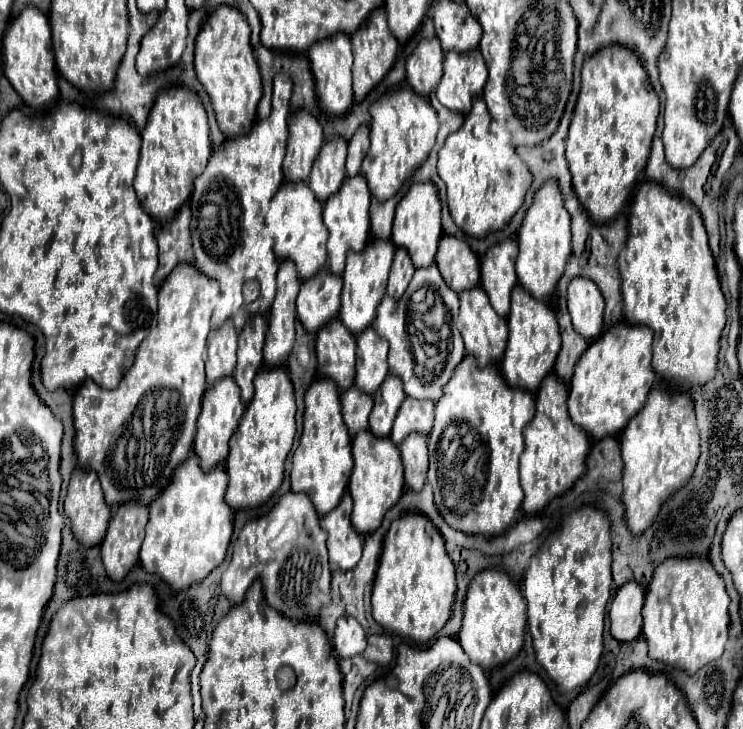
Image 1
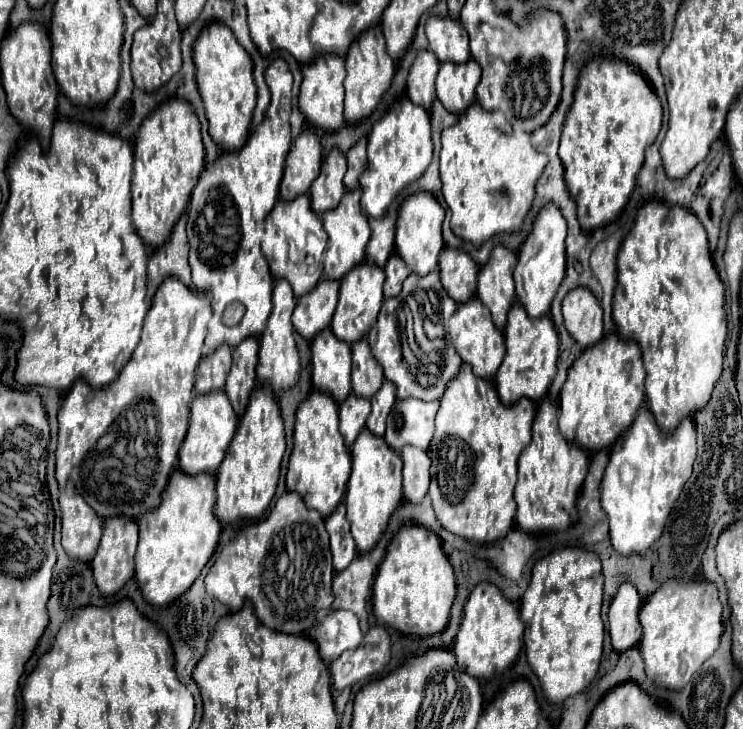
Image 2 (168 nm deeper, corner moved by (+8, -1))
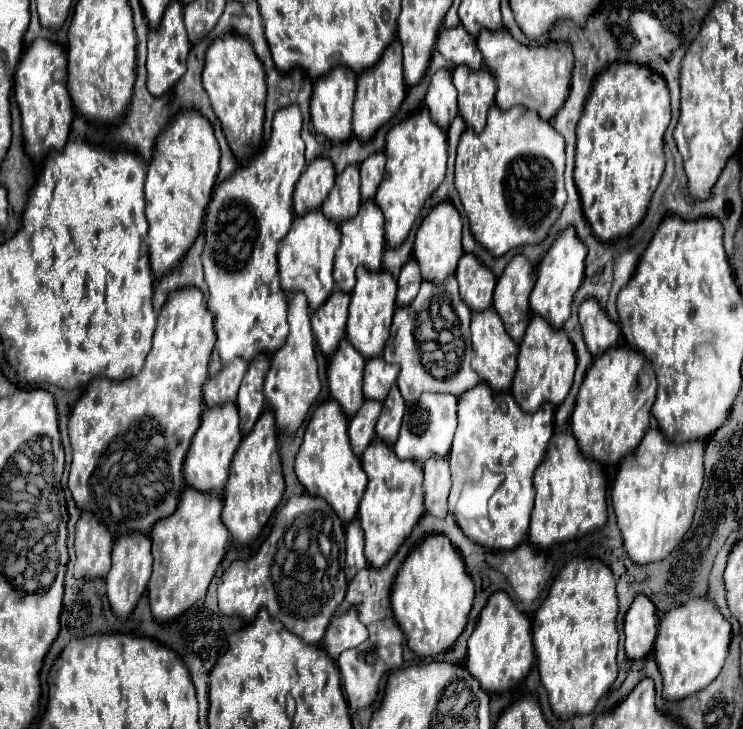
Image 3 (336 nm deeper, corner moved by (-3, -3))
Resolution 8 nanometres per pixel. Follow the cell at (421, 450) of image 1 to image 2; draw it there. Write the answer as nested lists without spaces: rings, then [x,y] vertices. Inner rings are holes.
[[[404,446],[402,460],[404,460],[404,470],[402,470],[404,498],[408,502],[418,504],[418,502],[422,502],[422,498],[428,492],[430,456],[426,450],[422,450],[418,446]]]

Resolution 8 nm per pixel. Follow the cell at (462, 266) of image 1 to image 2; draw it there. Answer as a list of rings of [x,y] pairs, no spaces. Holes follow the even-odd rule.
[[[444,246],[438,258],[440,280],[448,296],[456,302],[466,302],[476,294],[478,264],[462,250]]]

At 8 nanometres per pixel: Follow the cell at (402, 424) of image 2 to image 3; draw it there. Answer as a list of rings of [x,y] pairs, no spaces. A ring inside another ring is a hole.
[[[423,394],[415,404],[407,404],[407,416],[403,416],[403,428],[395,442],[395,454],[399,460],[425,462],[431,456],[447,458],[451,440],[457,428],[457,396],[453,394]]]

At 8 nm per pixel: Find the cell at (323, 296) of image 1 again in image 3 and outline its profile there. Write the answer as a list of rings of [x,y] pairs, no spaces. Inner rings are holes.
[[[335,290],[331,298],[311,314],[313,336],[317,346],[323,354],[331,356],[339,346],[339,340],[345,336],[345,322],[347,322],[347,308],[349,308],[349,294]]]

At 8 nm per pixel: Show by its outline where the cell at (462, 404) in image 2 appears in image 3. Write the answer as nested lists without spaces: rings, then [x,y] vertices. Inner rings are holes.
[[[479,382],[475,388],[467,390],[459,398],[459,426],[453,438],[453,450],[449,452],[451,472],[453,472],[453,488],[449,496],[449,508],[451,514],[455,514],[457,524],[465,532],[465,536],[481,546],[487,546],[491,550],[513,550],[521,542],[527,540],[527,528],[529,528],[529,514],[533,508],[533,472],[543,460],[543,452],[547,452],[547,444],[553,436],[553,416],[555,408],[551,404],[543,404],[539,412],[527,414],[515,404],[515,398],[511,392],[491,392],[491,388],[485,382]],[[487,466],[491,472],[505,474],[505,482],[497,488],[497,492],[489,500],[489,520],[491,528],[475,526],[475,520],[471,520],[471,510],[463,514],[463,510],[457,506],[461,502],[461,496],[465,490],[469,490],[471,478],[479,476],[477,470],[483,470]]]

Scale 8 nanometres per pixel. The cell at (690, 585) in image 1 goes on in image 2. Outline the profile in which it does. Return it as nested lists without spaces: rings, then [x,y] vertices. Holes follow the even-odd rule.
[[[672,580],[648,596],[640,610],[642,638],[640,652],[644,656],[648,676],[672,690],[684,688],[692,674],[718,650],[722,636],[722,606],[714,584],[704,580],[680,582]]]

